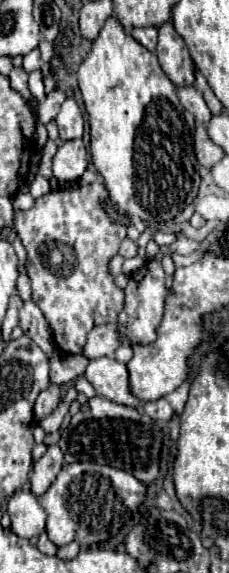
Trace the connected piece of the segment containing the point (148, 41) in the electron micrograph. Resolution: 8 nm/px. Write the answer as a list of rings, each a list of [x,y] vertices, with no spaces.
[[[144,27],[144,29],[132,29],[132,37],[144,45],[148,51],[156,51],[156,37],[158,29],[156,27]]]

